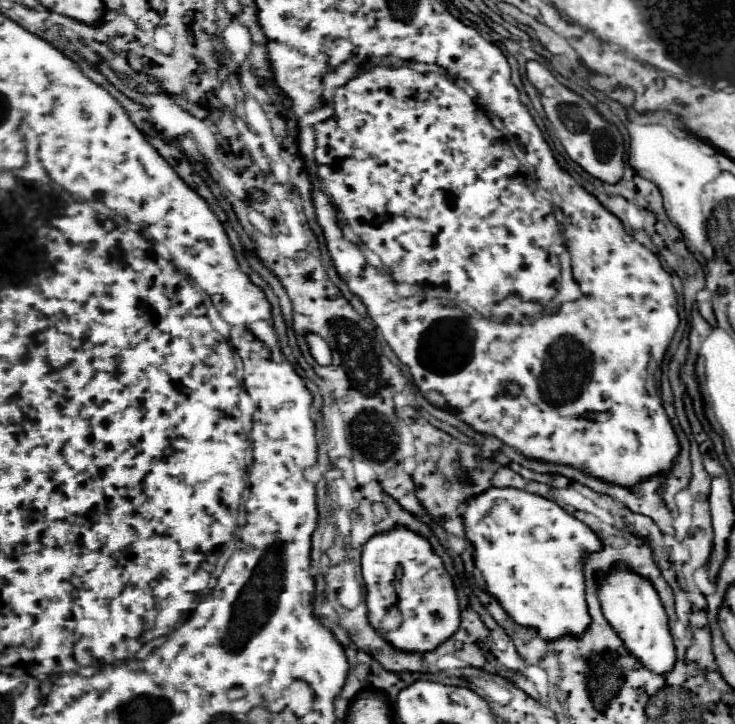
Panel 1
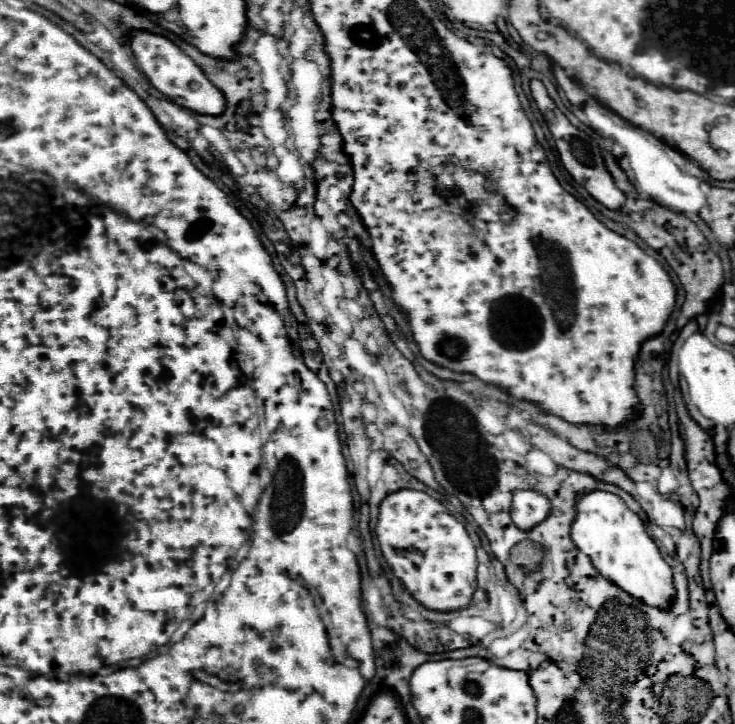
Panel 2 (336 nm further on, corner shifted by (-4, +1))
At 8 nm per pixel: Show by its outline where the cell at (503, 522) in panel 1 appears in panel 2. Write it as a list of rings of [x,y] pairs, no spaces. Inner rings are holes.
[[[515,490],[511,504],[513,524],[527,532],[551,514],[551,502],[537,490]]]

